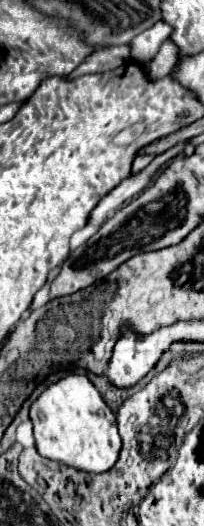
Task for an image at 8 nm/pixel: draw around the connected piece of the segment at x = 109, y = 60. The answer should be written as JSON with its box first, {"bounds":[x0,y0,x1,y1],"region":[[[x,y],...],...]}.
{"bounds":[64,47,130,79],"region":[[[106,47],[90,53],[70,75],[64,75],[64,79],[76,79],[82,77],[84,73],[98,73],[98,71],[110,71],[120,67],[122,63],[130,61],[130,47]]]}

